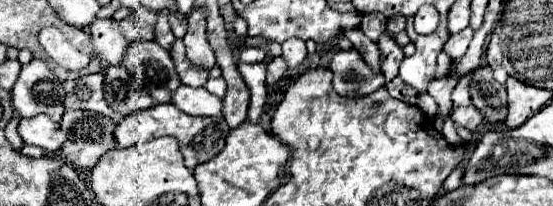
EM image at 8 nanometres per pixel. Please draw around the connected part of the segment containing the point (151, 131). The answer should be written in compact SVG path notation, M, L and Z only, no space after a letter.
M173 103L135 111L127 117L123 117L121 123L115 127L115 139L117 139L119 147L133 147L133 145L147 143L151 139L165 137L165 135L175 137L179 141L181 153L185 157L185 167L191 171L195 165L209 161L223 149L227 133L229 133L229 125L223 121L223 117L191 117L191 115L183 113L181 109L177 109Z

